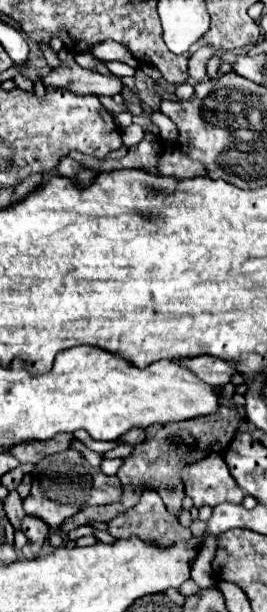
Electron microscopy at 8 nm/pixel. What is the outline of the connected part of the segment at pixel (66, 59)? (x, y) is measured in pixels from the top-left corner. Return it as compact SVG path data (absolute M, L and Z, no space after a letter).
M63 47L58 51L60 65L44 77L44 85L56 85L60 89L72 89L72 93L92 93L92 95L116 95L122 91L124 83L116 75L100 75L82 69L73 59L74 55Z

